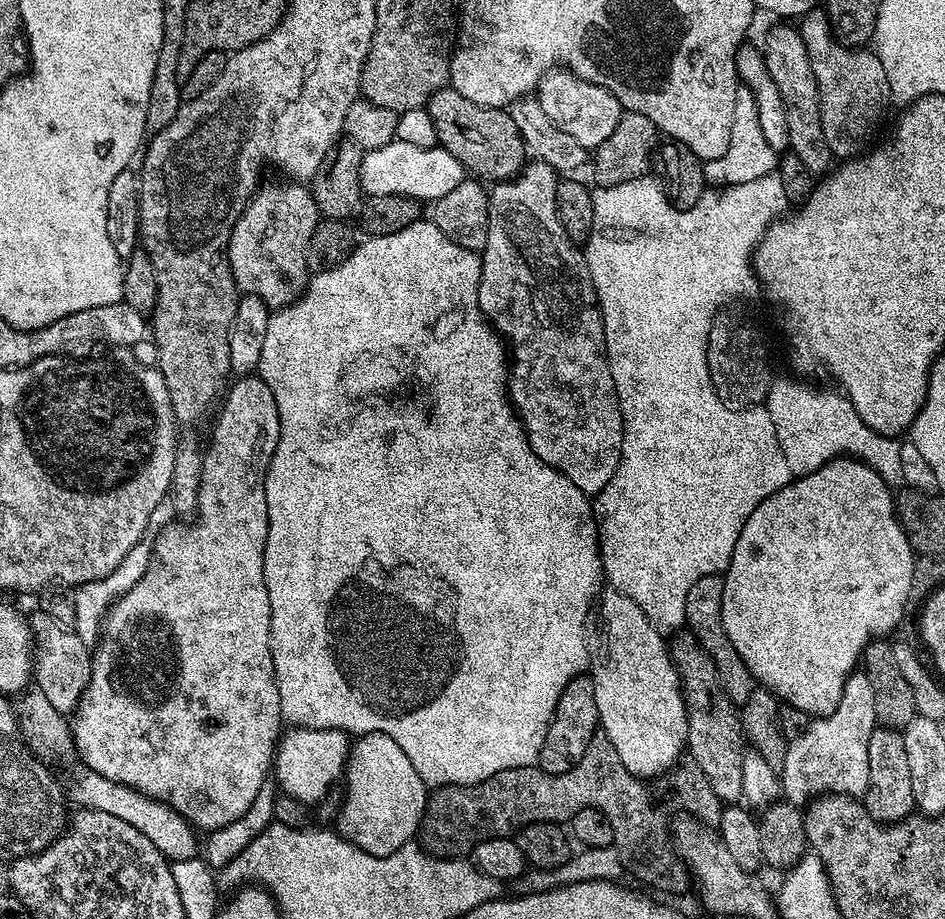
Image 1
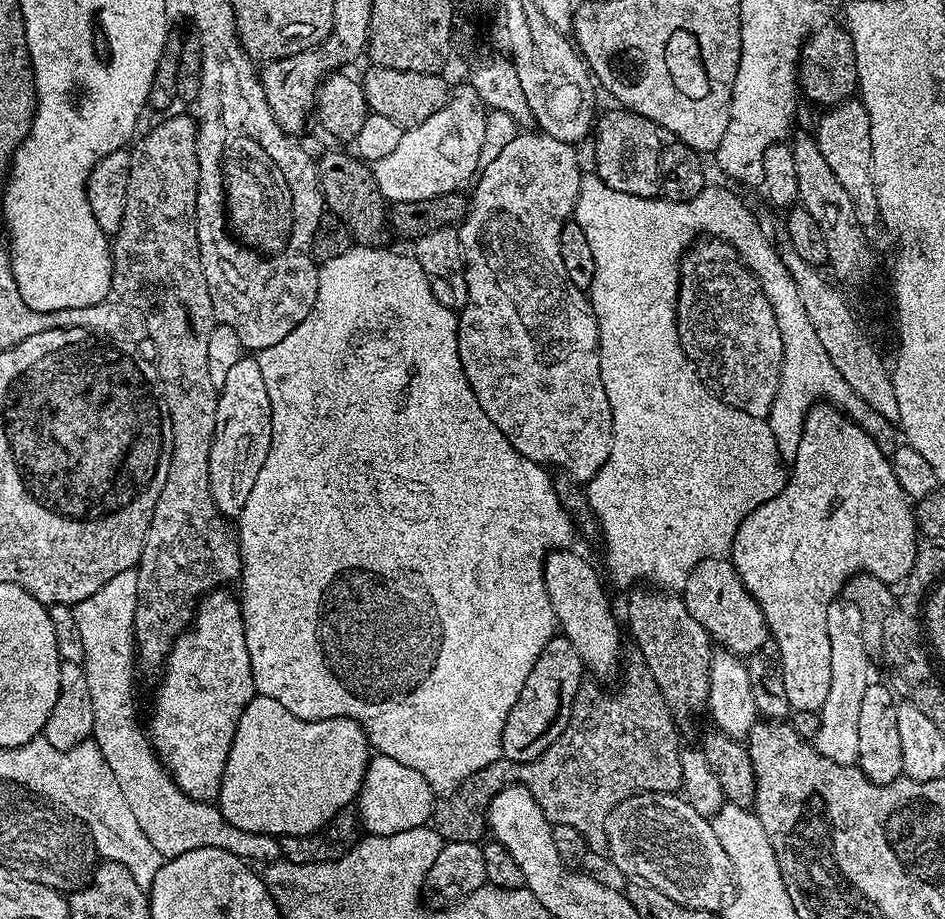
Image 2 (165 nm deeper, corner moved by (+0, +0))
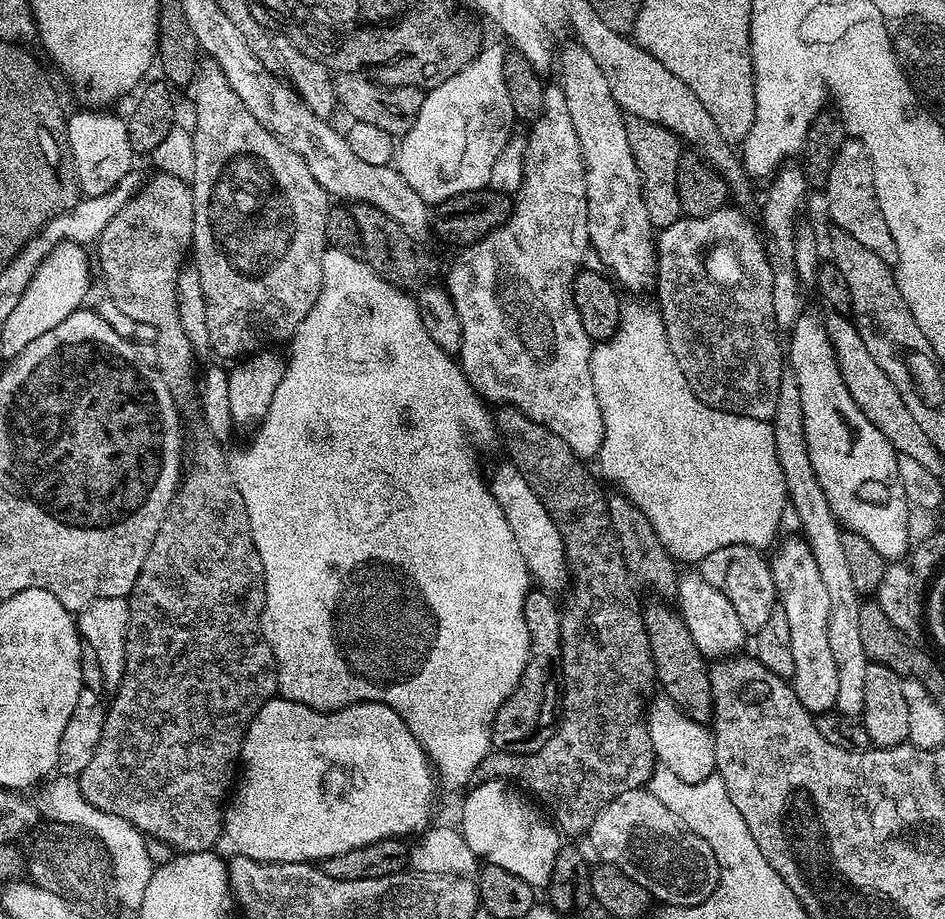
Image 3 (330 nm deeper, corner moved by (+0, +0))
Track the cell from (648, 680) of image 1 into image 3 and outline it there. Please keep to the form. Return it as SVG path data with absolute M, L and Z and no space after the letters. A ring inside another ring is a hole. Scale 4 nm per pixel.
M503 462L492 472L490 487L498 506L502 506L502 514L506 514L506 522L510 522L510 531L518 542L518 550L528 567L529 577L536 580L541 589L549 594L563 593L570 583L568 575L568 559L562 542L562 534L558 534L558 526L554 526L554 518L546 514L546 506L538 502L538 494L530 490L530 482L522 478L519 470L510 462Z

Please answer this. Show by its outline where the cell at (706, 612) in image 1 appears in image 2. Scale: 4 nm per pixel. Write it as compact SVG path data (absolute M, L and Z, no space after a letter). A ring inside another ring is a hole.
M715 556L698 562L698 566L694 566L694 570L690 570L690 578L686 578L686 586L682 590L682 599L686 610L690 610L690 618L695 618L723 651L732 652L741 658L747 658L769 643L770 633L766 618L762 614L758 602L746 590L742 578L738 578L731 559Z

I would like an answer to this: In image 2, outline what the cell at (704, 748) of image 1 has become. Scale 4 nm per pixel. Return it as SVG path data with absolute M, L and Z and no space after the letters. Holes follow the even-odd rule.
M636 586L631 589L632 592L628 596L628 624L626 620L626 628L632 631L632 636L636 639L636 648L639 659L644 661L644 665L650 670L650 674L654 674L654 682L658 682L658 690L662 690L662 694L666 698L668 708L672 711L673 717L677 721L683 722L691 718L695 712L704 712L708 707L708 695L710 694L710 662L712 661L712 654L714 651L714 641L708 635L706 629L700 625L695 618L690 618L690 610L686 610L683 599L679 595L673 594L667 590L657 590L652 586Z

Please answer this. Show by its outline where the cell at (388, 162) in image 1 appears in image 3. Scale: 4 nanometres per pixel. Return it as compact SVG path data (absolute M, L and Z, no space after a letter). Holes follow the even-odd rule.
M488 44L485 48L483 45L477 51L476 57L465 68L458 70L458 74L424 92L422 110L418 110L414 126L410 126L405 136L399 137L398 151L394 157L395 167L430 206L438 205L458 194L489 187L488 179L494 162L514 133L510 94L506 90L504 77L505 59L506 51L504 52L502 45Z

